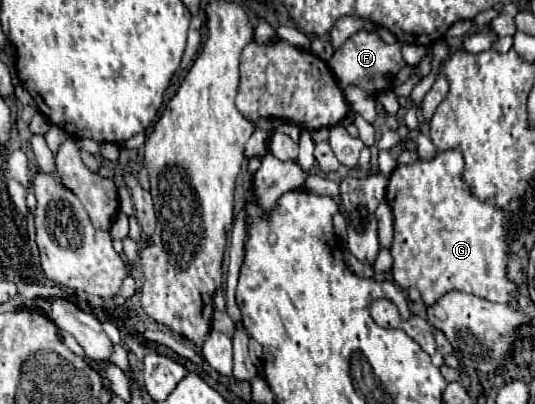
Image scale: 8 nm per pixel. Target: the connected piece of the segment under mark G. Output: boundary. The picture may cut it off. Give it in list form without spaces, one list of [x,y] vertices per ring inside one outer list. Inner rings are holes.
[[[458,150],[438,152],[432,160],[418,160],[410,166],[394,168],[386,188],[386,202],[394,214],[394,242],[390,248],[394,258],[394,280],[404,288],[416,286],[428,306],[452,290],[508,304],[514,298],[516,286],[506,278],[504,214],[470,194],[462,180],[462,168],[464,160]]]

